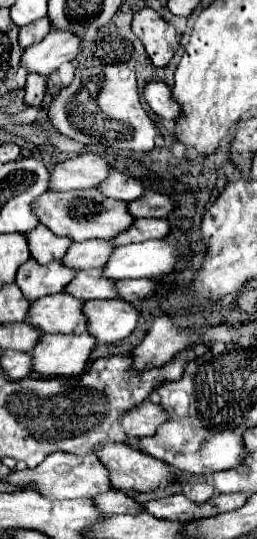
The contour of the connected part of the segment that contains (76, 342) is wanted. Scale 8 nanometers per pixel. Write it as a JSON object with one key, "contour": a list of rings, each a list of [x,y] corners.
{"contour":[[[42,334],[32,354],[32,370],[42,378],[84,374],[96,338],[84,334]]]}

